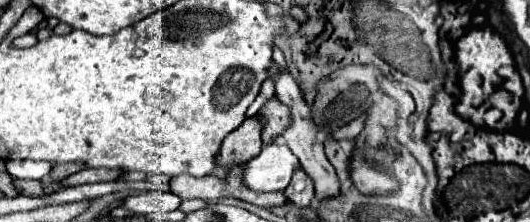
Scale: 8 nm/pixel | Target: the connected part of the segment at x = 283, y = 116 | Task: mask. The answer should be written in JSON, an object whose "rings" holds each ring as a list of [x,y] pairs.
{"rings":[[[275,96],[265,102],[265,106],[259,110],[261,118],[265,118],[265,130],[263,130],[263,144],[271,144],[273,138],[281,136],[291,126],[291,114],[285,104],[281,104]]]}

